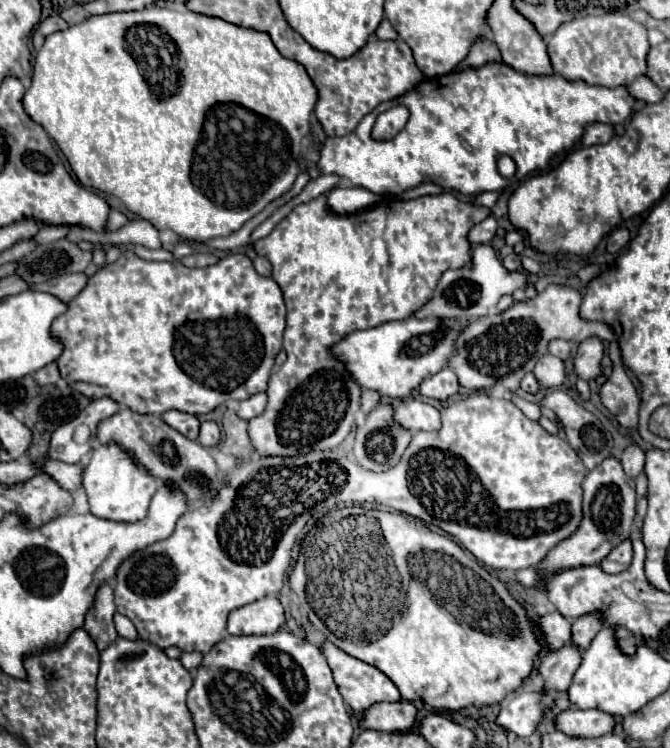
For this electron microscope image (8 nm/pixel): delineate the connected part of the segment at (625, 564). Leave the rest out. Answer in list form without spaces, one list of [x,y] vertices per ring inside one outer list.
[[[623,540],[619,546],[615,546],[607,558],[603,558],[601,562],[601,568],[607,572],[607,574],[619,574],[623,570],[629,568],[631,564],[631,558],[633,558],[633,548],[631,548],[631,540]]]

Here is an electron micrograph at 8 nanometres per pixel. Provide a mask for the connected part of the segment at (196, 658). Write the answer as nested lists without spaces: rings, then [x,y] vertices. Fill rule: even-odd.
[[[185,652],[181,658],[179,658],[181,662],[183,662],[183,666],[187,668],[187,670],[195,670],[199,664],[201,664],[201,660],[203,660],[203,654],[201,652]]]

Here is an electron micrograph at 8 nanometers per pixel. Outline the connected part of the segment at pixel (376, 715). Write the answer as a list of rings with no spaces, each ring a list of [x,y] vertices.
[[[407,700],[375,704],[363,714],[361,726],[383,732],[411,732],[417,726],[417,708]]]

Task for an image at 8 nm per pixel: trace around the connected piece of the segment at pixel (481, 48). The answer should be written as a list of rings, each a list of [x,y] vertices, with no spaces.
[[[485,38],[485,40],[479,40],[471,46],[469,50],[469,56],[457,66],[457,70],[461,68],[479,68],[487,62],[499,62],[501,60],[501,54],[499,54],[499,48],[495,46],[493,40]]]

